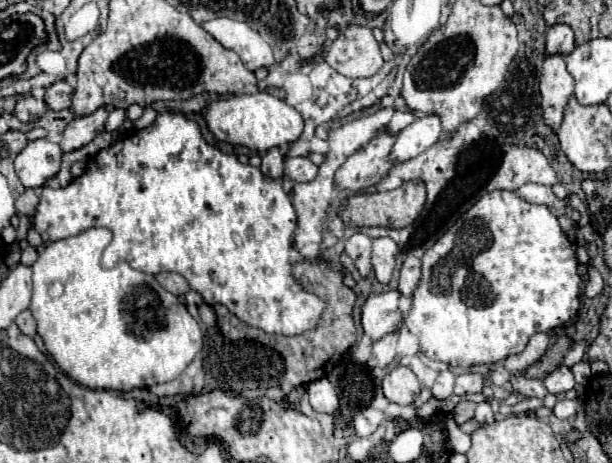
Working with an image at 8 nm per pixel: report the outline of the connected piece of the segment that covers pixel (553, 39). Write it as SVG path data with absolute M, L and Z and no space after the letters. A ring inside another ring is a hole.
M555 24L555 26L549 28L547 44L545 44L545 52L549 56L553 56L555 52L559 52L561 56L567 56L573 48L575 48L575 44L573 44L573 30L569 26Z

